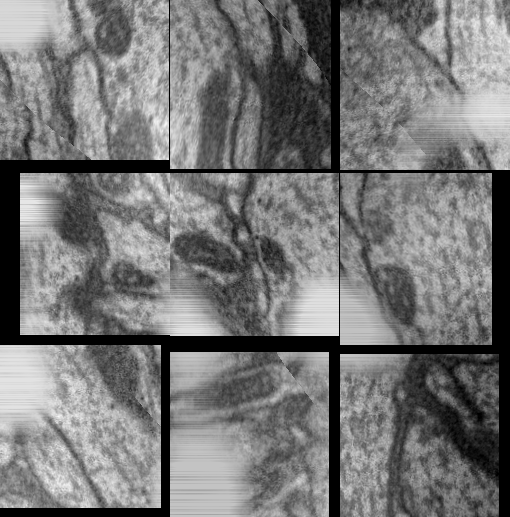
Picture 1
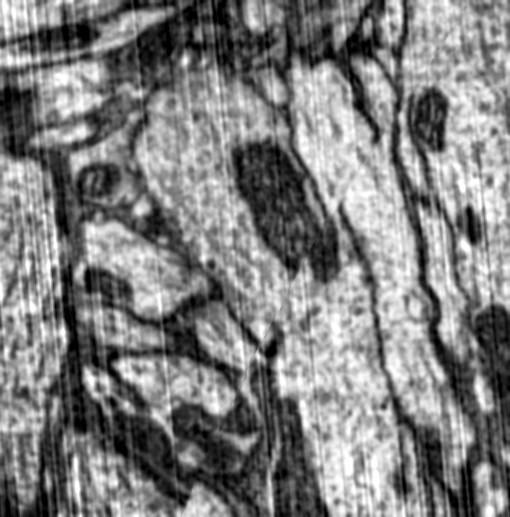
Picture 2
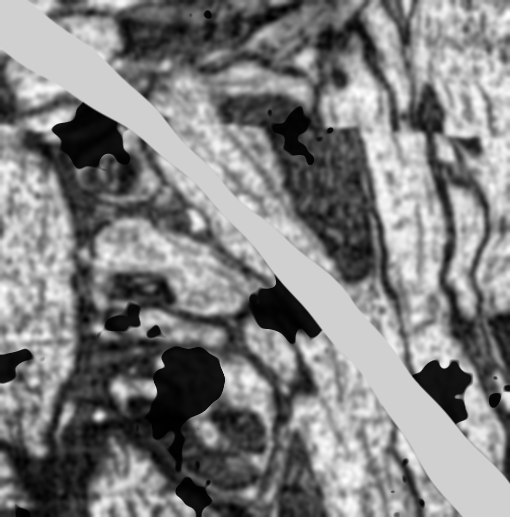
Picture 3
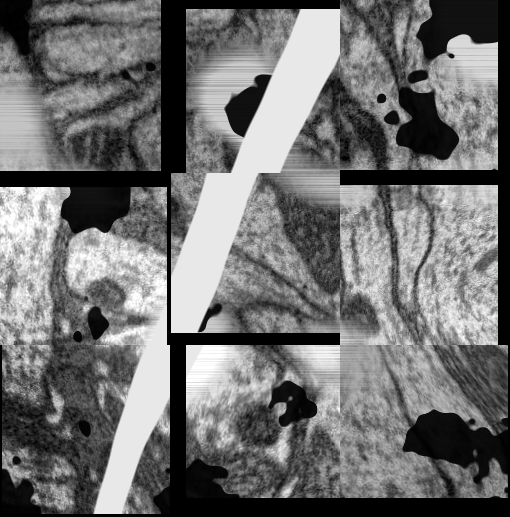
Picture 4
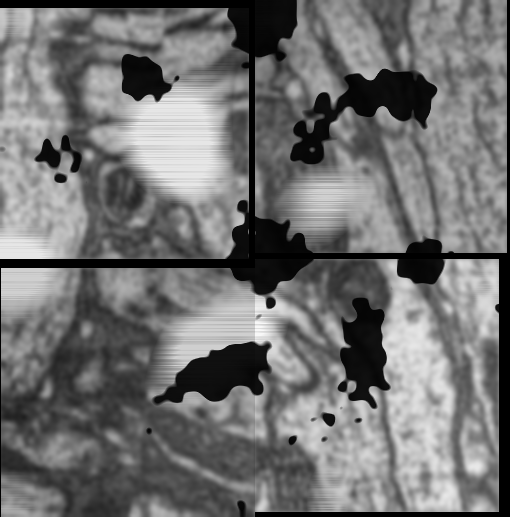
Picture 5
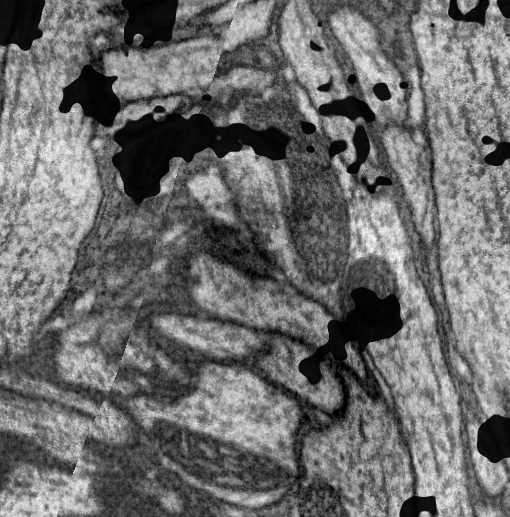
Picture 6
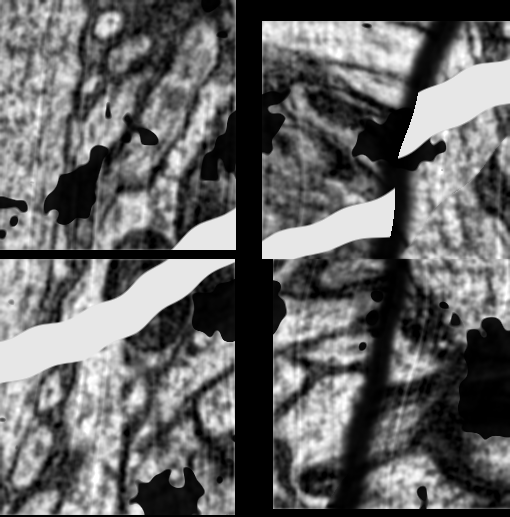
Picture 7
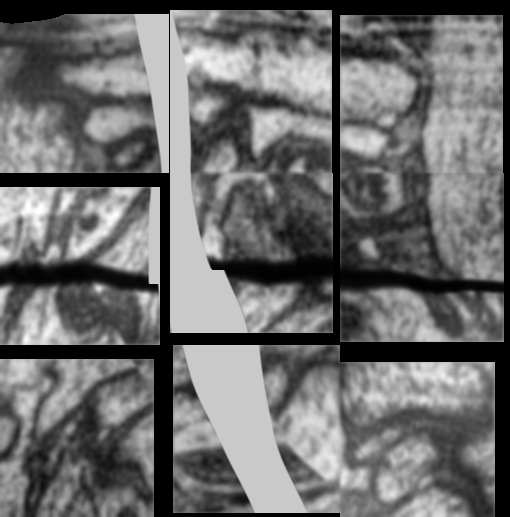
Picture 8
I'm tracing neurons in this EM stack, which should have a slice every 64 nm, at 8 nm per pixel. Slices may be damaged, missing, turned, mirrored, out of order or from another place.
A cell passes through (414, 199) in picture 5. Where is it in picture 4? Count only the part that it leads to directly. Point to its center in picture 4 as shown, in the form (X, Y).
(409, 218)

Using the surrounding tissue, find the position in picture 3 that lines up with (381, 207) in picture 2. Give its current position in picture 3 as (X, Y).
(416, 207)

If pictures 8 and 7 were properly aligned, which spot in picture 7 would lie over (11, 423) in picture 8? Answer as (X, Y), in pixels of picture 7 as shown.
(91, 440)

